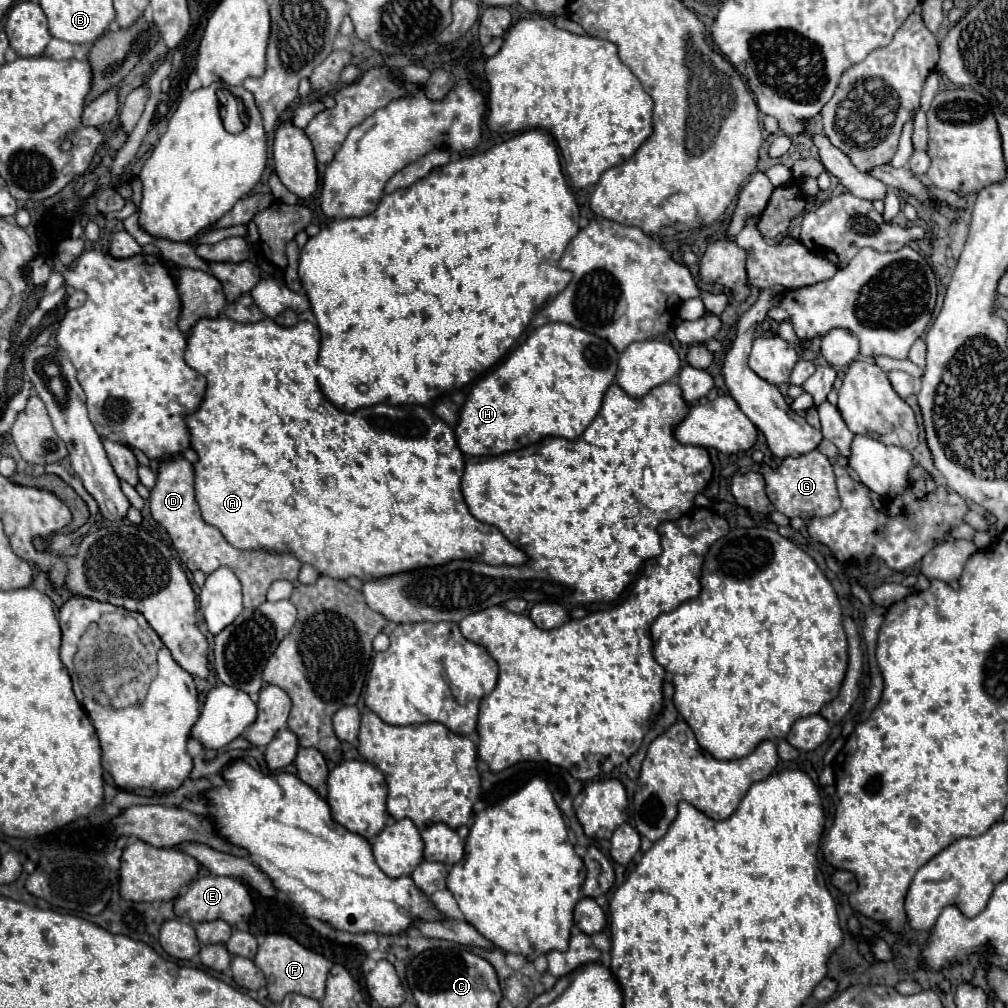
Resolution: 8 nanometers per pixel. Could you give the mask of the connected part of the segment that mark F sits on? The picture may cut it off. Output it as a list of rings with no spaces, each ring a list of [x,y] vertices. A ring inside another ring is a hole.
[[[273,933],[259,935],[257,937],[258,952],[256,952],[256,966],[264,972],[266,978],[274,980],[268,982],[268,996],[272,1002],[282,1002],[282,998],[288,992],[300,992],[304,996],[312,996],[316,1000],[324,998],[324,986],[326,986],[326,976],[333,967],[333,963],[326,959],[322,954],[316,954],[308,948],[304,948],[302,944],[298,944],[296,940],[292,940],[290,936],[284,934]]]

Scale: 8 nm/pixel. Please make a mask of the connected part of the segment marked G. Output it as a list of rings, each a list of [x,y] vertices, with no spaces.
[[[812,450],[810,454],[800,454],[798,458],[784,458],[778,468],[770,468],[768,464],[760,464],[760,474],[766,480],[766,494],[774,508],[788,518],[800,516],[802,520],[810,520],[814,516],[830,516],[840,508],[840,496],[834,482],[834,470],[830,460]]]

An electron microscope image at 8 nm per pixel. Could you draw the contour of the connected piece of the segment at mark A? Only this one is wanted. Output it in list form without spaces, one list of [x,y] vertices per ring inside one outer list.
[[[226,316],[218,318],[200,318],[190,330],[188,346],[186,346],[186,364],[200,372],[206,378],[206,394],[202,404],[194,414],[188,414],[186,426],[190,432],[190,446],[198,454],[194,462],[194,492],[196,502],[202,510],[202,518],[206,524],[216,526],[224,538],[242,550],[266,550],[276,554],[294,554],[302,564],[310,564],[318,568],[324,576],[346,580],[356,576],[360,580],[382,578],[390,574],[398,574],[404,570],[414,570],[422,566],[440,566],[454,558],[466,560],[480,560],[486,564],[508,564],[520,566],[526,562],[526,554],[510,544],[504,534],[480,520],[476,520],[462,498],[460,480],[464,472],[464,454],[458,450],[454,442],[454,430],[440,420],[432,410],[424,406],[390,406],[390,404],[376,404],[368,408],[360,408],[356,412],[342,412],[338,410],[320,390],[318,380],[314,376],[316,362],[320,352],[320,332],[312,322],[298,322],[290,328],[278,326],[272,318],[264,318],[254,324],[234,322]]]

